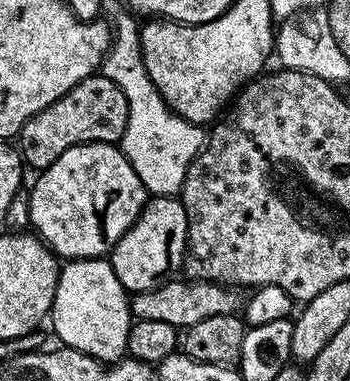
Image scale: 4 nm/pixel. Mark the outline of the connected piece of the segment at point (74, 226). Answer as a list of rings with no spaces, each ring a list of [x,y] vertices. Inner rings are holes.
[[[93,141],[90,145],[77,145],[56,163],[37,174],[30,190],[30,223],[33,232],[42,238],[48,248],[59,258],[75,261],[89,257],[105,258],[120,238],[132,227],[132,223],[146,206],[148,194],[140,183],[140,175],[132,167],[132,163],[123,155],[121,148],[114,143]]]

